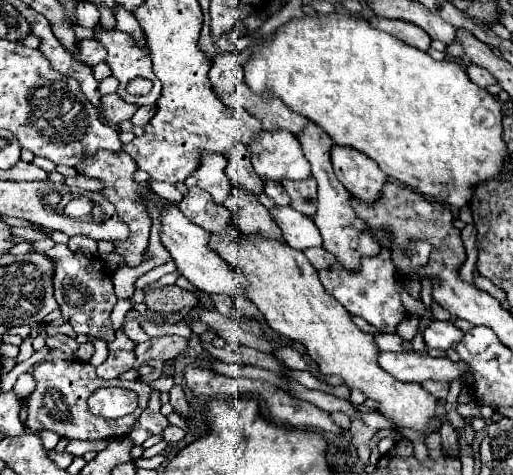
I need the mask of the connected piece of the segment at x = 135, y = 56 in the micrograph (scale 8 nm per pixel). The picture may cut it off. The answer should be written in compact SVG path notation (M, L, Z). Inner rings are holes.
M101 22L93 26L93 32L95 32L95 40L101 42L101 44L107 48L105 64L111 68L111 76L115 76L115 78L119 80L117 94L119 94L125 102L129 102L129 104L135 104L135 106L153 106L153 104L157 102L157 98L161 96L161 82L157 80L157 76L155 76L153 70L151 70L151 50L149 50L149 46L141 48L141 46L137 46L137 42L135 42L135 38L133 38L131 34L119 30L119 28L107 30L107 28L103 28ZM135 76L143 76L143 78L149 78L149 80L153 82L153 90L151 90L147 96L131 96L131 94L127 94L127 90L125 90L125 88L127 88L127 82L129 82L131 78L135 78Z

